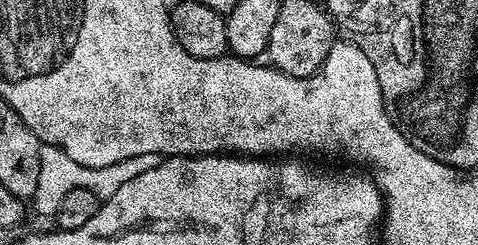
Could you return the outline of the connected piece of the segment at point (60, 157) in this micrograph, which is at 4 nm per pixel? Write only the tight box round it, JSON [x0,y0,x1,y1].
[30,144,161,217]

